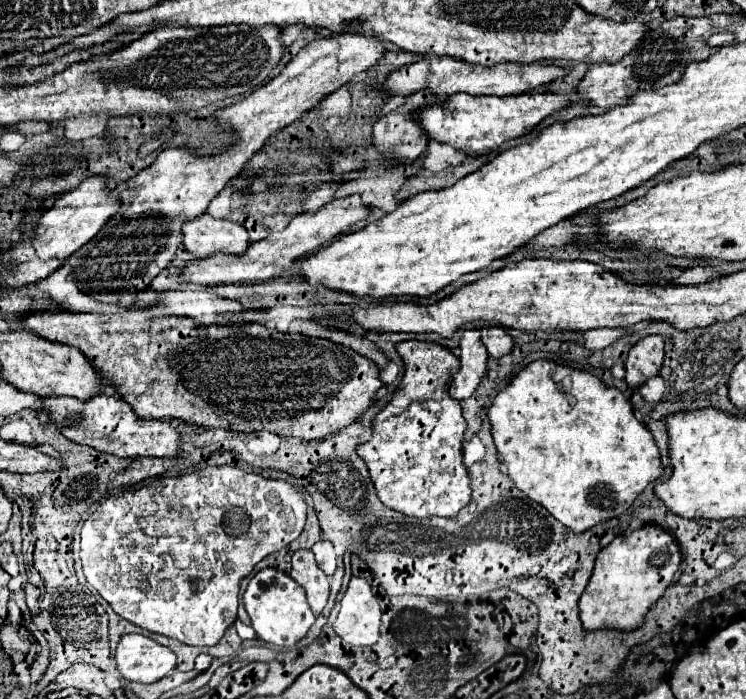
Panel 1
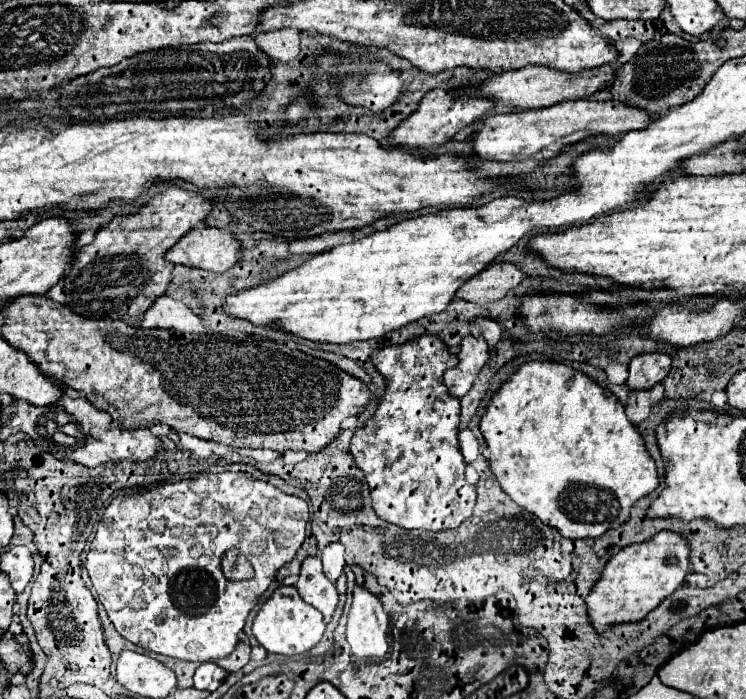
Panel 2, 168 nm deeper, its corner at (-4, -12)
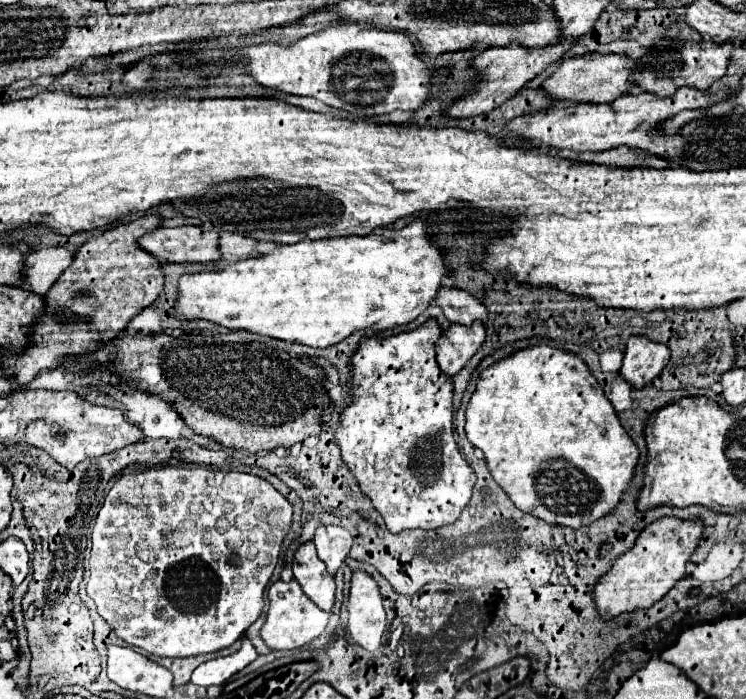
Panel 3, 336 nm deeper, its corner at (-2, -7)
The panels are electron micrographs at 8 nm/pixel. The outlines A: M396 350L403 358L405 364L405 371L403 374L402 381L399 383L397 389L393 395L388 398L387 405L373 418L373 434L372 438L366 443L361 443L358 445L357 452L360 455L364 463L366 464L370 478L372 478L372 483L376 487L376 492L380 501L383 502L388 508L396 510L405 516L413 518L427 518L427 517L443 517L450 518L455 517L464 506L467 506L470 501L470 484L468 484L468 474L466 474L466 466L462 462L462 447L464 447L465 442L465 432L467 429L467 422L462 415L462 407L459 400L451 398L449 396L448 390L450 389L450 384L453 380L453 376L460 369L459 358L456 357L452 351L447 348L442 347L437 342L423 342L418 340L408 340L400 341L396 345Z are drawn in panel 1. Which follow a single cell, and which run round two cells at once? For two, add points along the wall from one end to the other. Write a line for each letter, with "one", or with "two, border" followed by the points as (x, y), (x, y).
A: one

